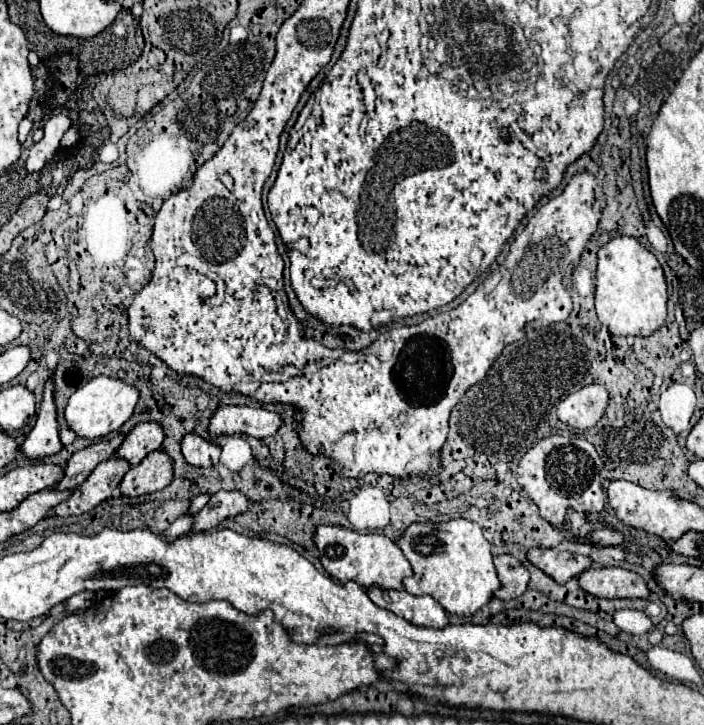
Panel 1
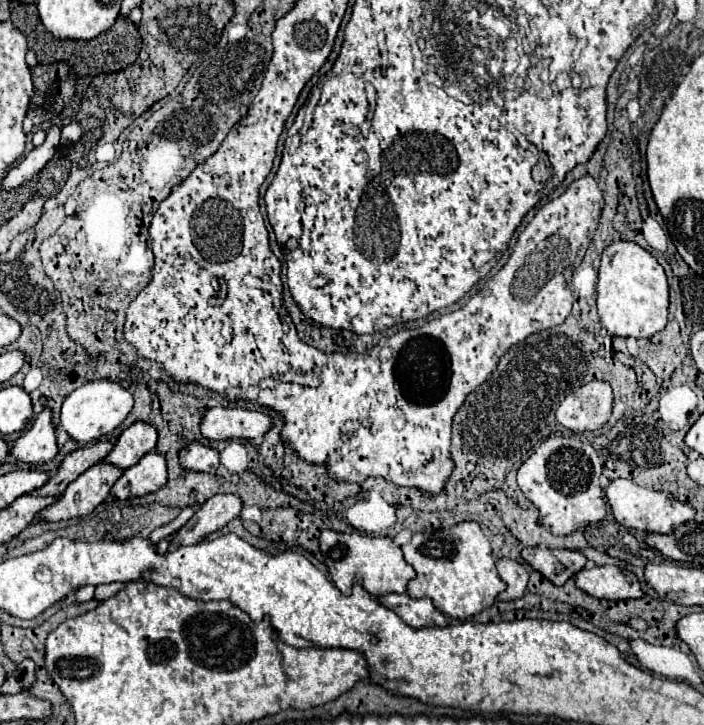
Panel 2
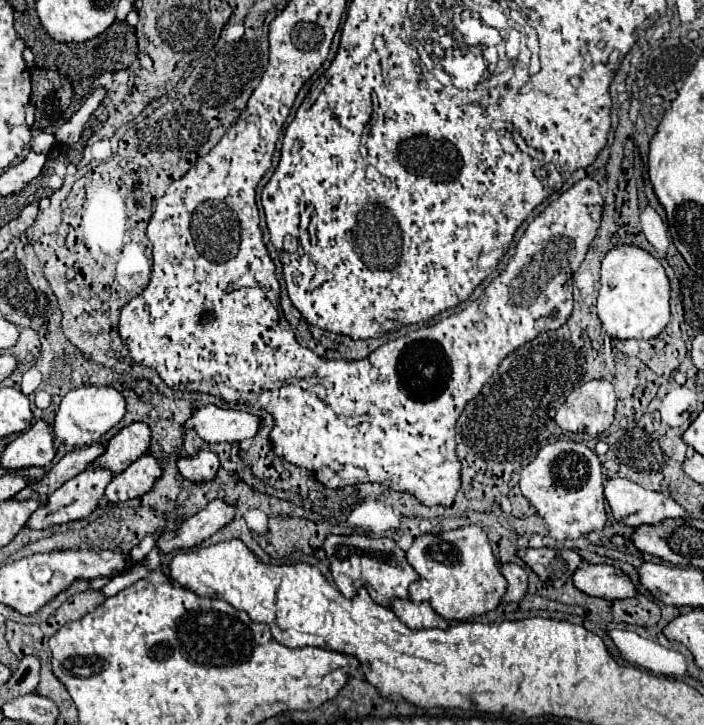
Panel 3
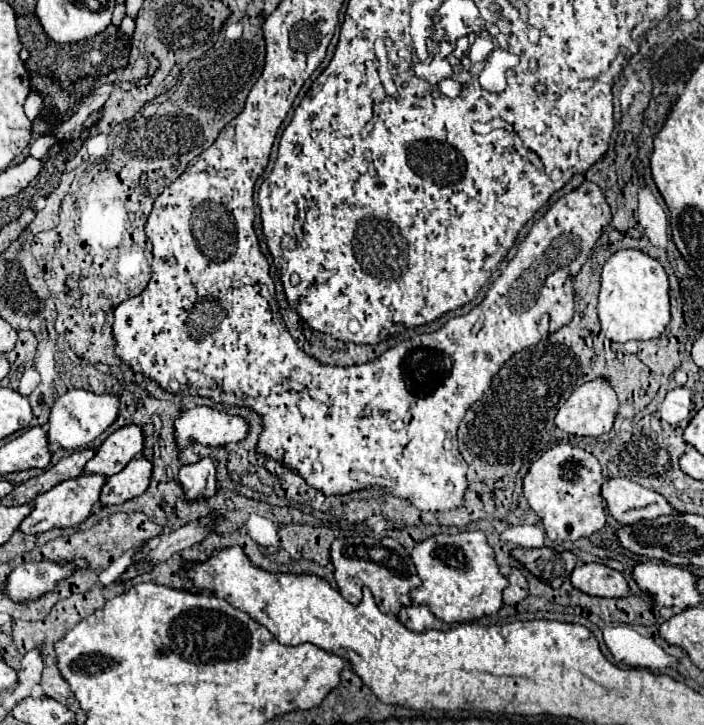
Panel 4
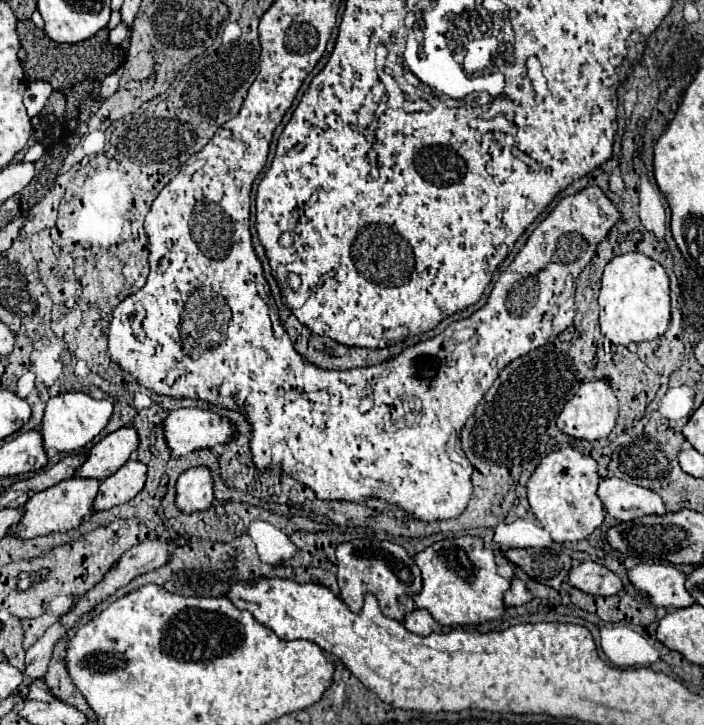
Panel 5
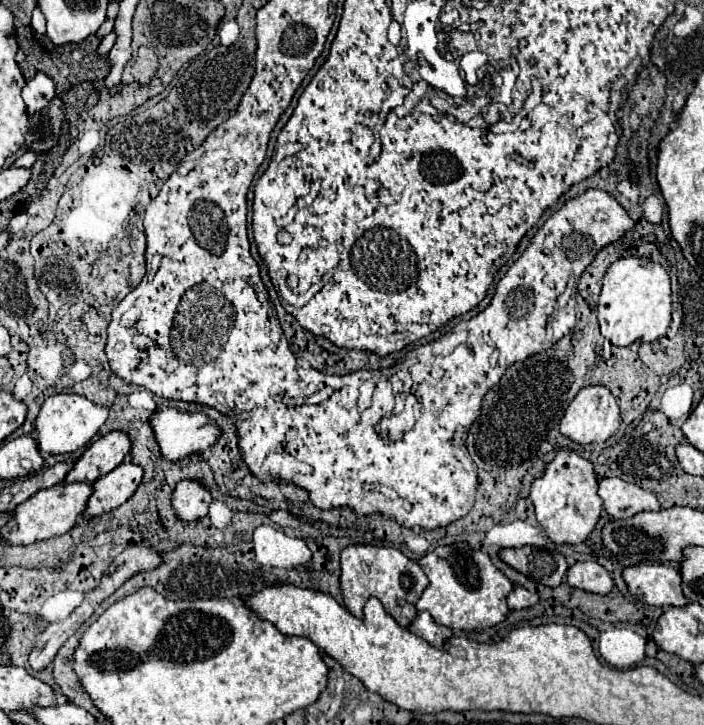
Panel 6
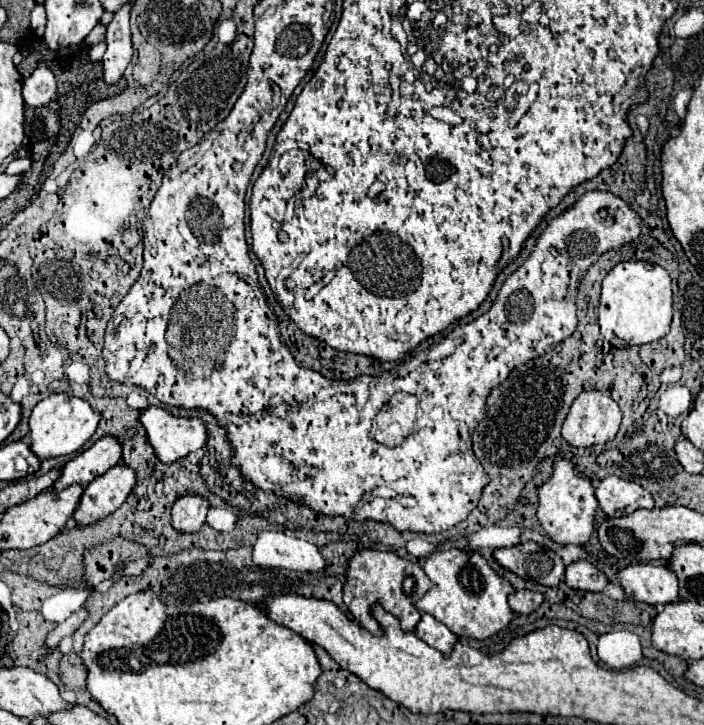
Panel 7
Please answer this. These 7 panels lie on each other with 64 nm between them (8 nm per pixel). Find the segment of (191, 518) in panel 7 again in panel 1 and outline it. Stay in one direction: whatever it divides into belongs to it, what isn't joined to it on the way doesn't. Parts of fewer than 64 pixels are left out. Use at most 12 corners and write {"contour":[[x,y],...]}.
{"contour":[[186,434],[182,456],[190,466],[218,464],[220,446]]}

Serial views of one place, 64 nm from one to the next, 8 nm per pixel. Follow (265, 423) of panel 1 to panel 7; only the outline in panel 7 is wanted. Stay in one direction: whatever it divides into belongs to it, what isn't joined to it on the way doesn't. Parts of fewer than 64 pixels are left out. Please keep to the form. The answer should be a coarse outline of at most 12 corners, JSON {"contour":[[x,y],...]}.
{"contour":[[148,406],[138,420],[160,462],[176,462],[208,440],[200,418]]}

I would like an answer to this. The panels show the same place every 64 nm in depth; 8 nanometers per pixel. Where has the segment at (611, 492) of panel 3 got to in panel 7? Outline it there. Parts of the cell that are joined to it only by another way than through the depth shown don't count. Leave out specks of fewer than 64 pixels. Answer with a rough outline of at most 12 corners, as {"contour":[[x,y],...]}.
{"contour":[[606,476],[596,500],[606,516],[654,508],[654,498],[638,484]]}

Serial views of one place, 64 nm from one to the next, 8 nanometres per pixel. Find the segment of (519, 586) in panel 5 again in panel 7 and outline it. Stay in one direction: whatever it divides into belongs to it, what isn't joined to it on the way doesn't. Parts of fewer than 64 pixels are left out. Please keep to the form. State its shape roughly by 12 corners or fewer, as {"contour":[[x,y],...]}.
{"contour":[[516,590],[508,602],[516,614],[530,614],[544,602],[540,592]]}

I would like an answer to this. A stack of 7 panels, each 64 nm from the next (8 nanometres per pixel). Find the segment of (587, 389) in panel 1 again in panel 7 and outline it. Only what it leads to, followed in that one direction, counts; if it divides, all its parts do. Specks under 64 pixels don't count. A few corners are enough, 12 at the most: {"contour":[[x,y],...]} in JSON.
{"contour":[[604,392],[578,396],[562,426],[574,448],[614,440],[620,408]]}

